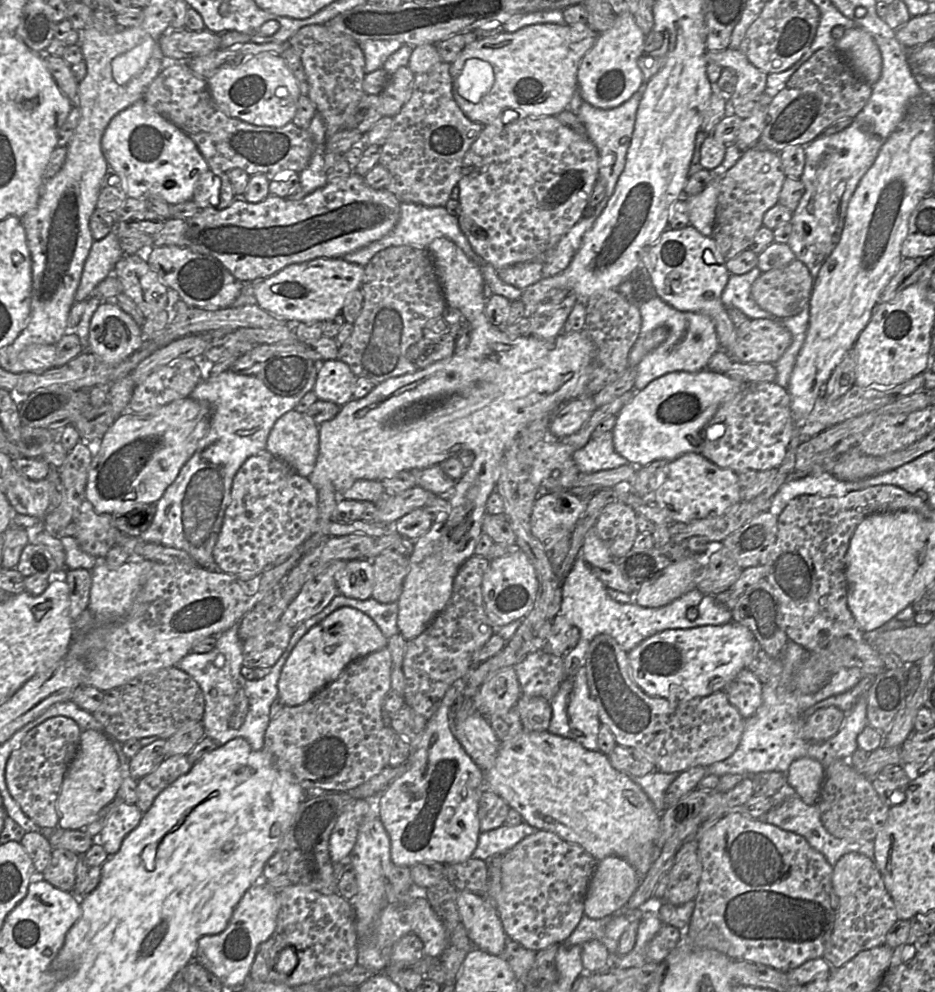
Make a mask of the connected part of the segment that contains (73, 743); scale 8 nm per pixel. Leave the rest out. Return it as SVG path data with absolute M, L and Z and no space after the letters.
M71 718L47 719L26 734L8 759L5 769L8 791L24 814L41 828L58 826L57 800L65 774L78 750L81 732Z

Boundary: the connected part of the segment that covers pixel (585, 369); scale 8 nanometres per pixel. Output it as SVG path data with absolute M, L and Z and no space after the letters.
M446 237L434 239L427 250L432 257L446 304L459 309L471 326L469 347L463 353L454 353L414 373L378 383L366 396L353 398L341 406L334 418L318 425L319 451L315 467L307 477L316 489L331 482L341 496L357 480L382 481L401 471L438 465L449 457L457 456L462 450L474 452L475 460L471 467L456 481L453 490L447 495L451 505L447 519L434 522L426 534L414 541L409 571L397 601L397 626L399 633L407 641L423 633L445 608L452 595L453 582L460 566L474 554L476 543L482 534L486 502L496 489L504 451L525 425L583 393L594 358L593 342L584 329L577 333L561 332L551 339L535 336L510 337L493 326L485 315L485 282L481 267Z

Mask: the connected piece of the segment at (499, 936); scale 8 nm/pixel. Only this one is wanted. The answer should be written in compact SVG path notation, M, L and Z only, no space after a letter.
M458 890L457 906L473 945L492 955L503 956L508 937L490 899Z

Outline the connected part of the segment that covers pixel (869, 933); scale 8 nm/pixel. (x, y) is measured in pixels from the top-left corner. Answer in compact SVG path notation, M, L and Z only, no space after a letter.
M849 852L838 860L833 867L832 886L838 899L838 908L822 958L832 969L838 969L859 952L884 945L886 934L898 916L874 861L861 853Z

